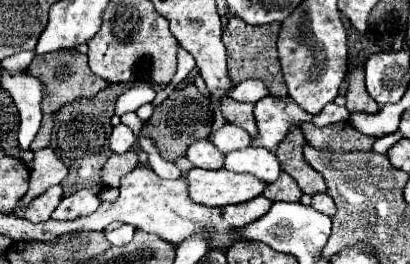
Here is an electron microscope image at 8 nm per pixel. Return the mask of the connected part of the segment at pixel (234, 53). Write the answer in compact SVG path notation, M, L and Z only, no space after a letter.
M230 17L222 41L228 51L228 73L234 85L238 85L244 79L260 79L266 83L266 87L272 91L272 97L284 99L288 95L286 83L282 79L282 69L278 61L278 51L276 51L276 39L280 33L280 23L272 25L248 25L242 23L238 17Z

